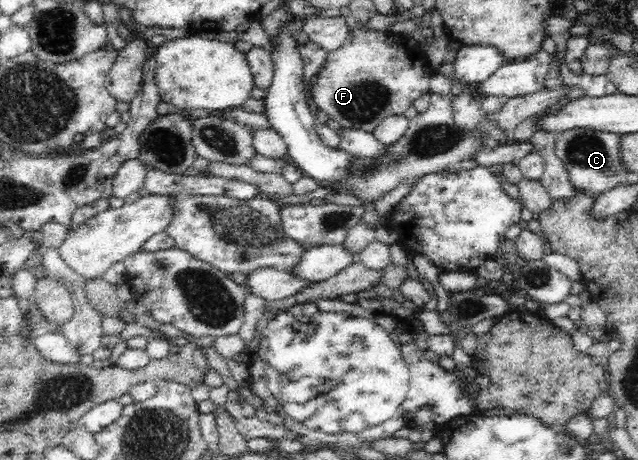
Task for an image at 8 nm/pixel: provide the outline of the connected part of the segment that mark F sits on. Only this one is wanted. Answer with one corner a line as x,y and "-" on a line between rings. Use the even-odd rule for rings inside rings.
358,26
350,30
339,48
327,52
317,76
309,80
319,110
342,127
367,133
372,133
386,117
403,115
418,97
428,93
429,77
435,73
428,69
424,51
416,43
412,45
412,38
408,45
402,45
404,42
389,31

